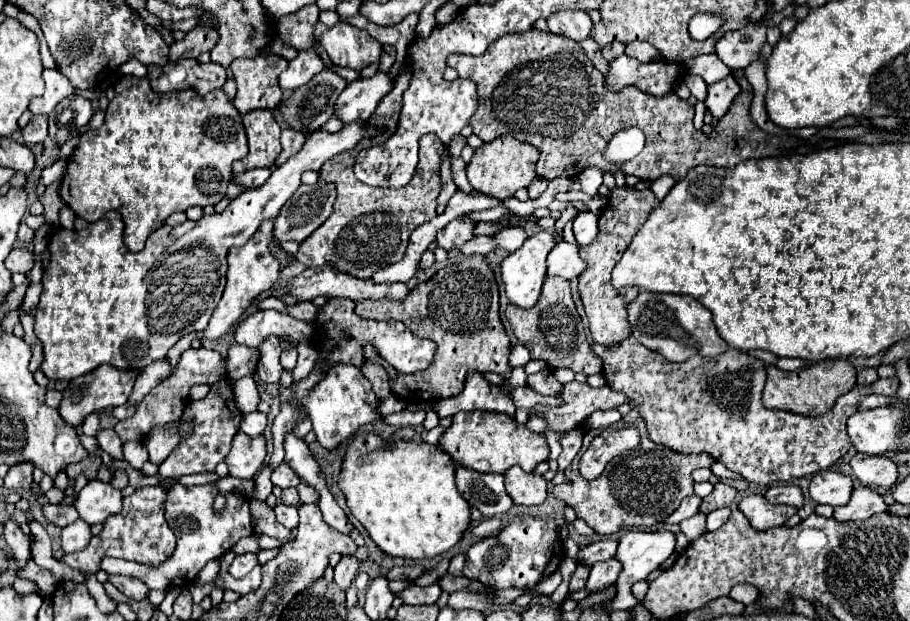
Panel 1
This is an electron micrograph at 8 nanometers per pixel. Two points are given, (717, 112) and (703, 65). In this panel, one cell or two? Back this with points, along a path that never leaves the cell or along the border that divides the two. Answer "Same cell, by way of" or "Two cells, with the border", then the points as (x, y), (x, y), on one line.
Two cells, with the border (709, 85), (715, 84), (716, 82), (723, 80), (732, 72)

